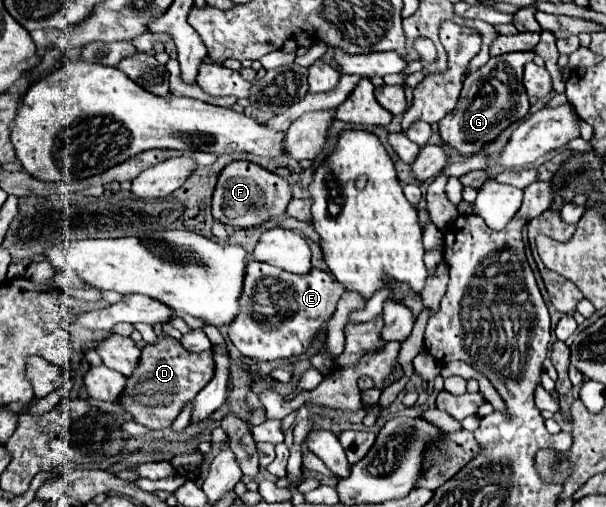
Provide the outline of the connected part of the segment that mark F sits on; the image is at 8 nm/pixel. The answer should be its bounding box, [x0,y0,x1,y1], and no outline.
[211,162,293,230]

